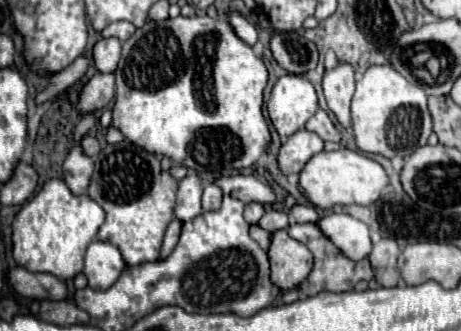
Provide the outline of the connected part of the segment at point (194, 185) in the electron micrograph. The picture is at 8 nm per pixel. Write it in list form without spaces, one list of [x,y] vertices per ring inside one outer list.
[[[186,175],[180,185],[178,185],[176,194],[176,207],[174,207],[174,215],[184,223],[194,219],[196,215],[202,213],[200,207],[200,197],[202,197],[202,183],[198,179],[198,175]]]

